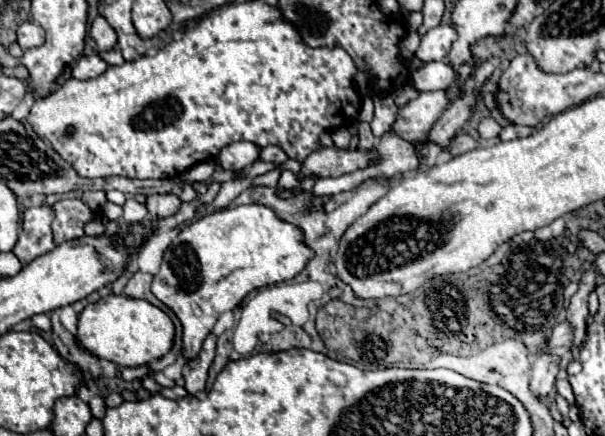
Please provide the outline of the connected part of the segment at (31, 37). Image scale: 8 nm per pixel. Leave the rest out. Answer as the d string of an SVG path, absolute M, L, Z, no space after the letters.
M33 21L19 25L17 43L21 45L21 49L27 51L27 49L33 49L33 47L39 47L43 41L45 41L45 31L43 31L41 25L37 25Z

